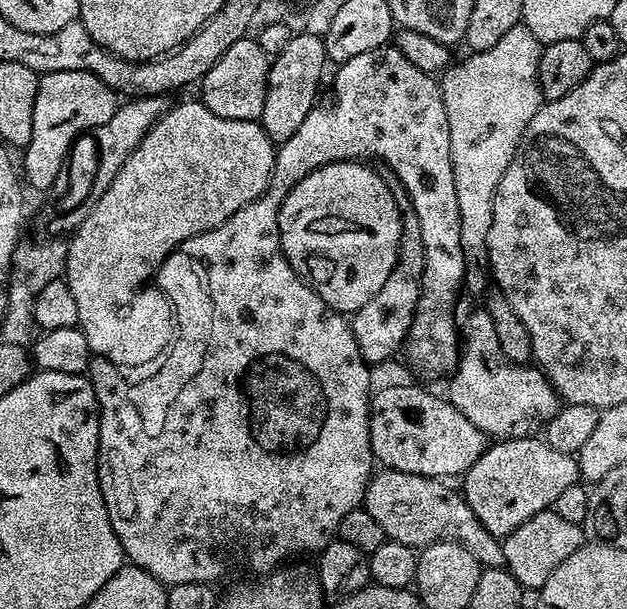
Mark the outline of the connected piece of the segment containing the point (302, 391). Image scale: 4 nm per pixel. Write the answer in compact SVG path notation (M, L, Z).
M390 44L388 46L380 46L375 48L375 52L363 52L359 56L354 56L352 60L340 63L336 67L337 75L333 78L333 91L329 94L329 99L318 101L312 108L311 112L307 112L307 117L304 118L303 124L299 124L299 129L293 133L286 140L286 142L280 143L276 147L277 155L275 156L275 164L273 165L273 171L271 172L271 180L267 184L265 193L261 194L255 200L251 200L243 208L239 208L239 212L235 212L226 222L215 227L214 230L208 230L202 234L196 234L191 236L187 241L187 254L195 266L197 266L197 280L203 288L203 292L207 294L207 300L209 300L209 308L211 308L211 324L221 324L221 328L225 328L227 332L227 378L173 378L173 364L171 362L163 362L158 368L160 368L150 378L145 378L142 382L129 383L125 379L126 371L117 367L113 362L107 361L105 358L94 357L89 364L87 371L87 377L89 383L93 385L93 391L97 397L97 409L101 411L101 427L99 428L99 452L97 453L97 475L99 476L99 484L101 485L101 495L105 501L105 507L109 513L109 519L111 524L115 528L115 536L119 536L119 544L125 549L126 559L132 565L138 566L146 570L151 576L155 576L166 587L171 587L179 584L199 584L200 582L208 584L217 584L220 578L225 578L228 574L237 574L242 570L245 574L257 574L256 576L268 576L273 573L274 570L284 567L288 558L293 558L296 554L310 554L310 556L316 555L325 547L325 545L331 541L334 541L339 524L343 520L343 516L347 516L347 512L358 509L365 501L365 489L369 483L369 479L373 477L375 473L375 459L371 452L371 432L369 431L369 404L371 401L371 389L369 390L369 371L371 366L365 361L363 355L360 354L359 344L356 343L355 336L353 335L352 328L350 326L350 319L346 317L344 313L332 310L331 307L323 301L313 291L313 287L305 281L304 278L300 278L295 271L291 268L291 264L285 259L285 253L281 247L281 233L279 232L279 212L281 211L281 201L291 192L291 188L295 188L295 184L299 184L299 180L303 180L303 176L307 176L311 172L315 172L321 166L326 166L329 162L347 162L350 160L373 160L369 158L378 158L381 162L386 162L384 165L388 169L393 170L395 176L403 184L403 188L410 194L411 204L414 205L415 212L418 213L419 223L422 224L422 236L423 236L423 252L425 253L425 273L422 276L421 282L421 298L418 300L417 313L414 316L413 323L410 326L409 334L405 338L403 347L403 356L405 354L405 362L418 374L421 378L441 378L444 376L452 375L455 369L457 369L457 361L459 355L459 322L453 319L453 309L457 306L457 293L463 290L463 283L465 280L465 271L467 269L467 263L465 260L465 253L463 252L463 244L461 243L461 221L459 220L459 196L455 196L455 172L453 171L453 165L451 164L451 132L447 128L447 108L443 104L443 92L441 91L441 83L436 77L427 72L423 72L419 68L415 68L415 64L411 64L411 60L407 60L407 56L403 56L403 52L397 50L396 45Z

